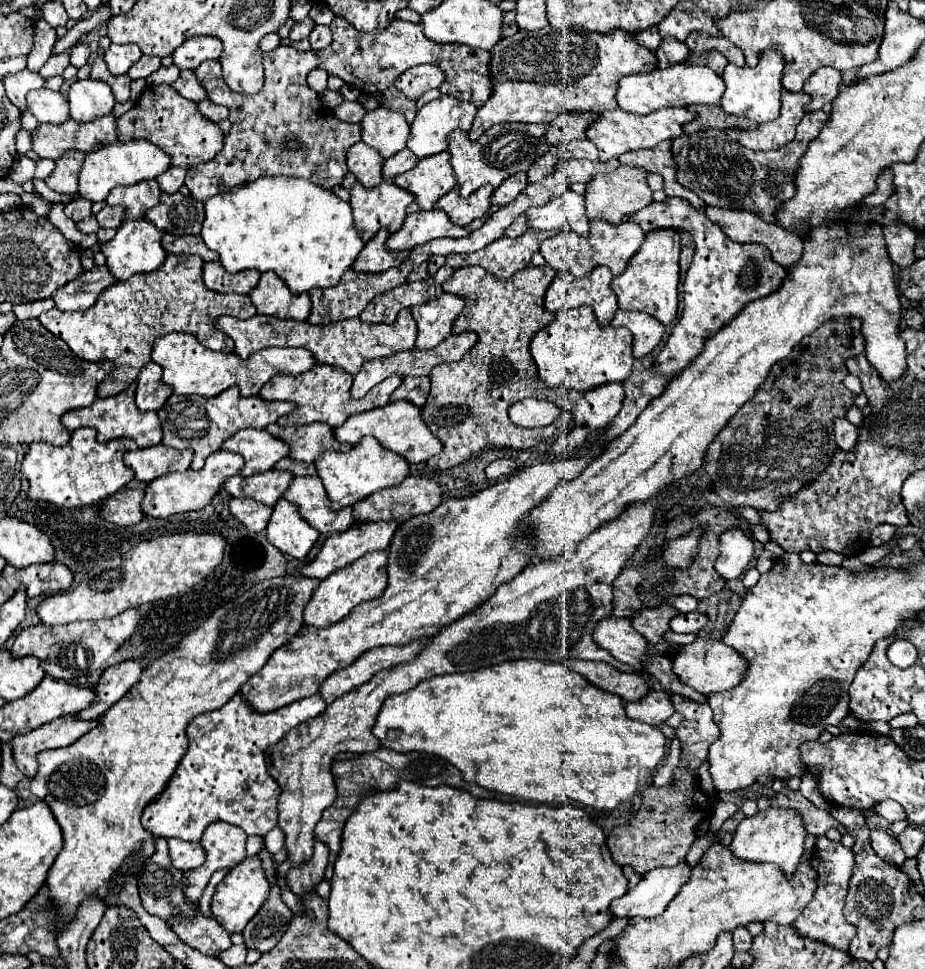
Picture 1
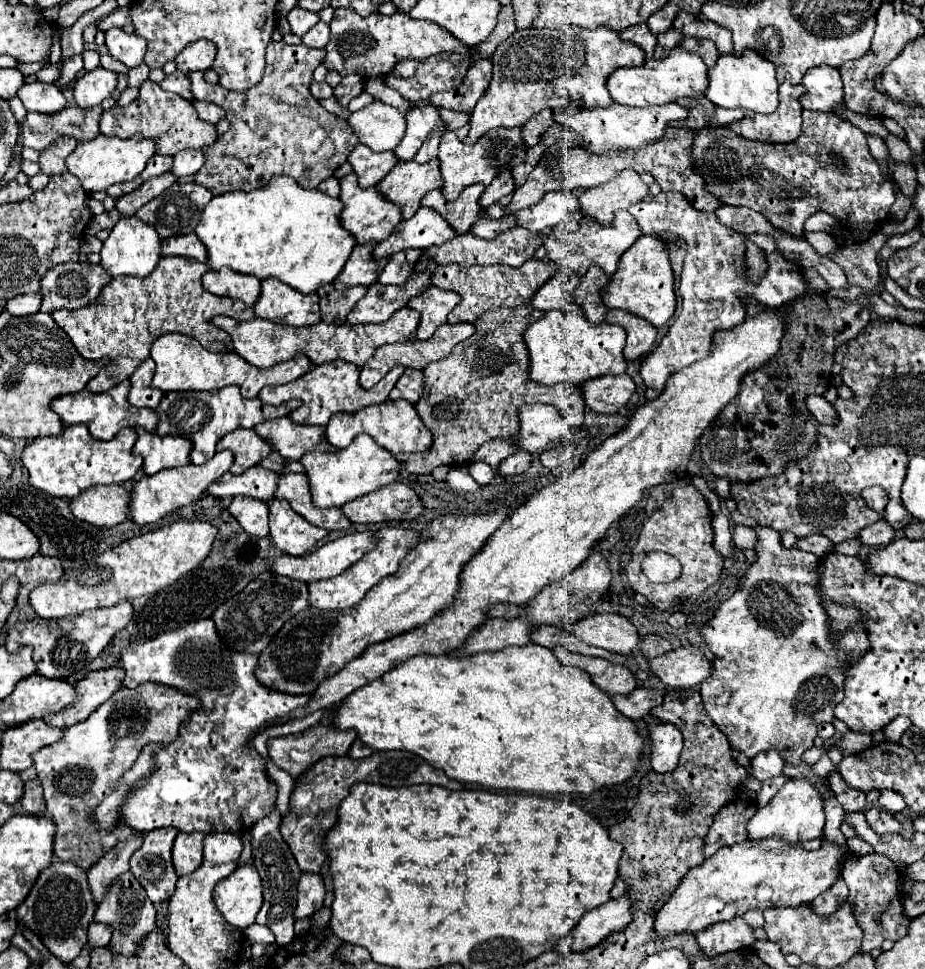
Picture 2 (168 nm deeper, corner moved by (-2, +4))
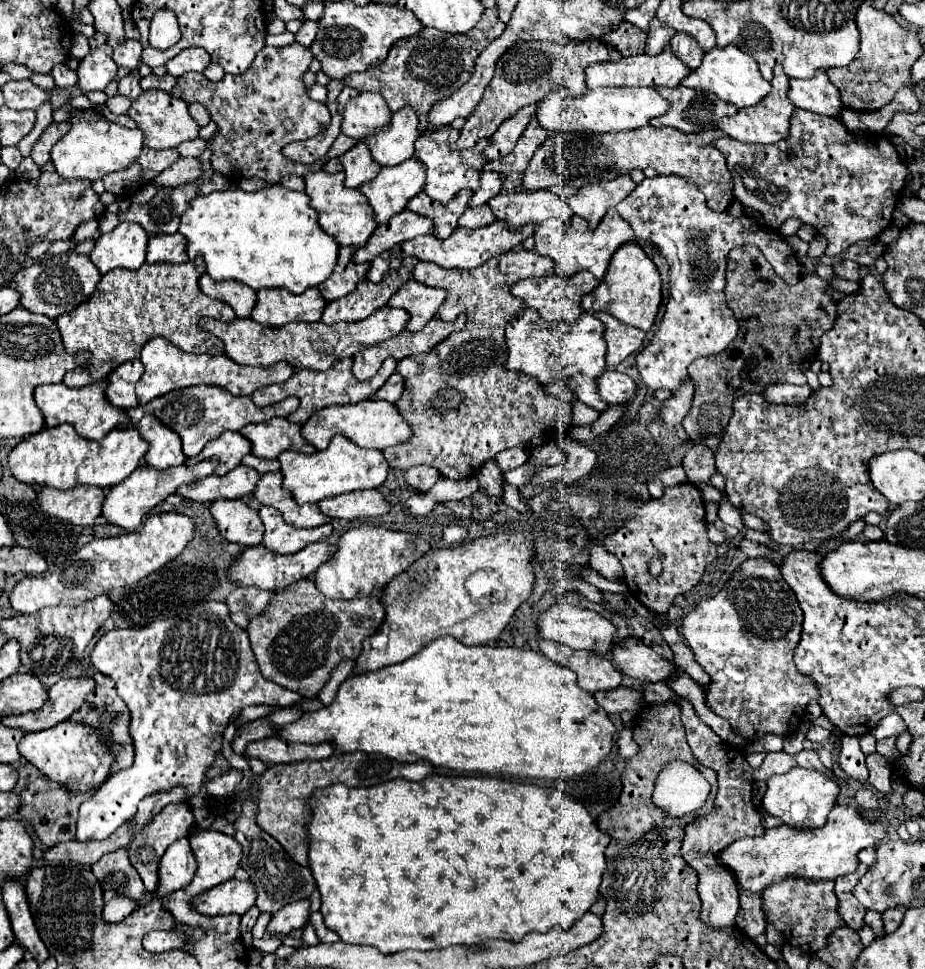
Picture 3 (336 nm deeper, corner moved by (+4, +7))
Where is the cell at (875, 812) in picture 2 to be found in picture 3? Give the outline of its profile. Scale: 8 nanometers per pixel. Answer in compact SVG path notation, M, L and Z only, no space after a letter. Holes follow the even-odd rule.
M864 784L864 786L856 792L854 800L856 800L856 804L858 804L860 808L864 808L864 810L870 810L870 808L876 808L876 806L878 806L876 790L872 790L872 786L868 786L868 784Z

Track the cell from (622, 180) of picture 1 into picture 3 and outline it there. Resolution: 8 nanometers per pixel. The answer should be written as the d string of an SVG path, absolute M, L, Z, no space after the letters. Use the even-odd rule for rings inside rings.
M618 176L616 180L600 181L598 184L582 186L574 196L568 198L572 212L588 222L588 228L594 230L608 208L614 208L622 202L634 188L630 176Z

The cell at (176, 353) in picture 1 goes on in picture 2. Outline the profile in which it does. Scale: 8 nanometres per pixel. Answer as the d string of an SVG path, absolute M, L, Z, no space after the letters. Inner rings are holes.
M168 333L154 341L152 359L156 363L156 375L152 379L152 387L160 391L218 391L228 385L238 385L242 397L252 399L266 385L280 385L298 379L300 375L312 369L312 363L306 355L298 353L290 361L282 361L268 369L258 369L248 365L238 353L210 353L196 339L180 333Z

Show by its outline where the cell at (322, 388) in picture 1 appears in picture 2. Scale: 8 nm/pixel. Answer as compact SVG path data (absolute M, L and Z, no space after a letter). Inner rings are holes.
M338 359L338 361L330 361L324 365L312 367L306 375L298 377L296 381L290 381L284 385L268 385L260 391L258 397L262 399L262 403L268 403L268 405L280 405L290 399L300 399L302 405L296 411L292 411L288 417L300 425L326 425L330 421L330 417L336 413L356 413L368 405L384 403L388 399L392 387L396 385L398 377L402 375L402 371L404 371L402 367L394 367L380 383L376 383L372 389L366 391L358 385L358 369L352 363Z

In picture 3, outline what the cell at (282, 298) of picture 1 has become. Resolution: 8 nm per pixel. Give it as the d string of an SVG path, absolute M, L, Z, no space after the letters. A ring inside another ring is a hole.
M308 288L302 294L288 290L260 290L252 310L252 320L262 326L284 326L288 322L320 322L326 300L318 288Z

